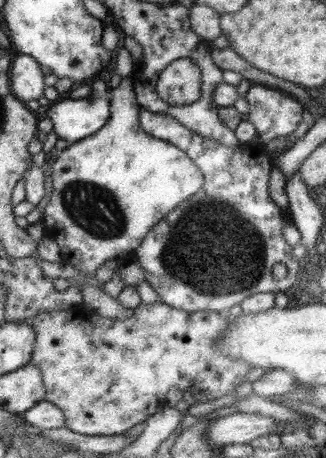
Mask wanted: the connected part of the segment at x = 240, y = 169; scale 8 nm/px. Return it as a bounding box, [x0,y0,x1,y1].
[135,108,299,314]

